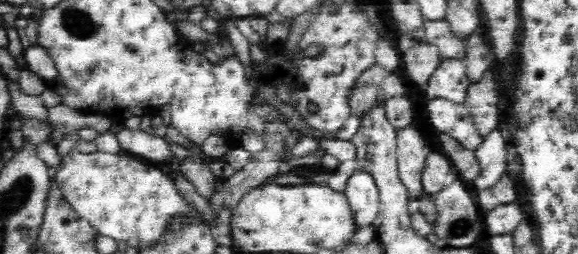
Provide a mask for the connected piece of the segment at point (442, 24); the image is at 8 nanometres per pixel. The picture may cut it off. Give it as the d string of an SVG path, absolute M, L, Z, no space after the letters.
M424 19L423 24L426 42L437 46L441 57L464 61L466 56L466 41L455 36L446 19L437 20L437 22Z

